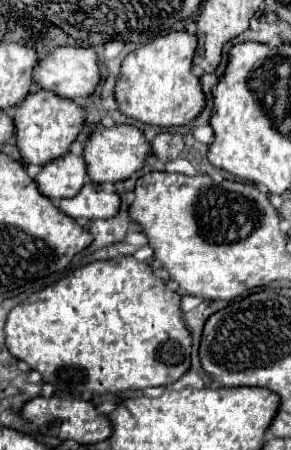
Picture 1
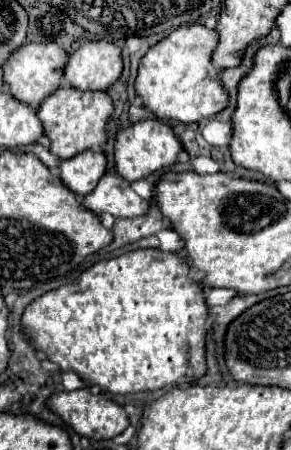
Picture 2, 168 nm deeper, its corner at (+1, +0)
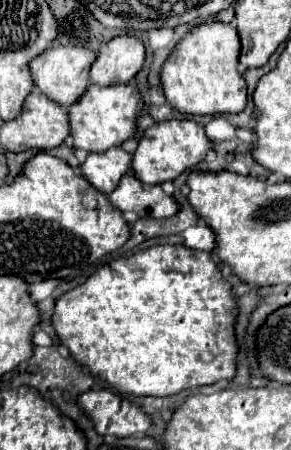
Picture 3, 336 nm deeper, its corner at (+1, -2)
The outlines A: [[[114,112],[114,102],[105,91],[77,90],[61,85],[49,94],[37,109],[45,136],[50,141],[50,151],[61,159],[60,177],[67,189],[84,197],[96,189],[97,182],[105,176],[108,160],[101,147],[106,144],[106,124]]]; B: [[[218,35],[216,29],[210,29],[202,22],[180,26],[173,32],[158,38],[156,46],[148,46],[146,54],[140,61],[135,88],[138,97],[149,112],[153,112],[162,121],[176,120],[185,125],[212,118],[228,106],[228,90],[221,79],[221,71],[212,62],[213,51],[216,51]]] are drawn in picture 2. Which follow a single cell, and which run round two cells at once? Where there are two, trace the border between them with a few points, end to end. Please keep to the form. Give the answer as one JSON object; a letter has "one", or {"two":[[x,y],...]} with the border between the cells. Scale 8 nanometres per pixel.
{"A":{"two":[[100,149],[84,149],[71,157],[61,159]]},"B":"one"}

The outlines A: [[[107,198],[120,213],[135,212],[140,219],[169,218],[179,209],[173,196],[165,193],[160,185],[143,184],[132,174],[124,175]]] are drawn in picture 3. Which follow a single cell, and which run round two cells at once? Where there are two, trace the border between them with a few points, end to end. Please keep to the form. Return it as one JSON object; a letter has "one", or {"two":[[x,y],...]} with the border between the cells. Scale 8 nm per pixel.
{"A":"one"}

